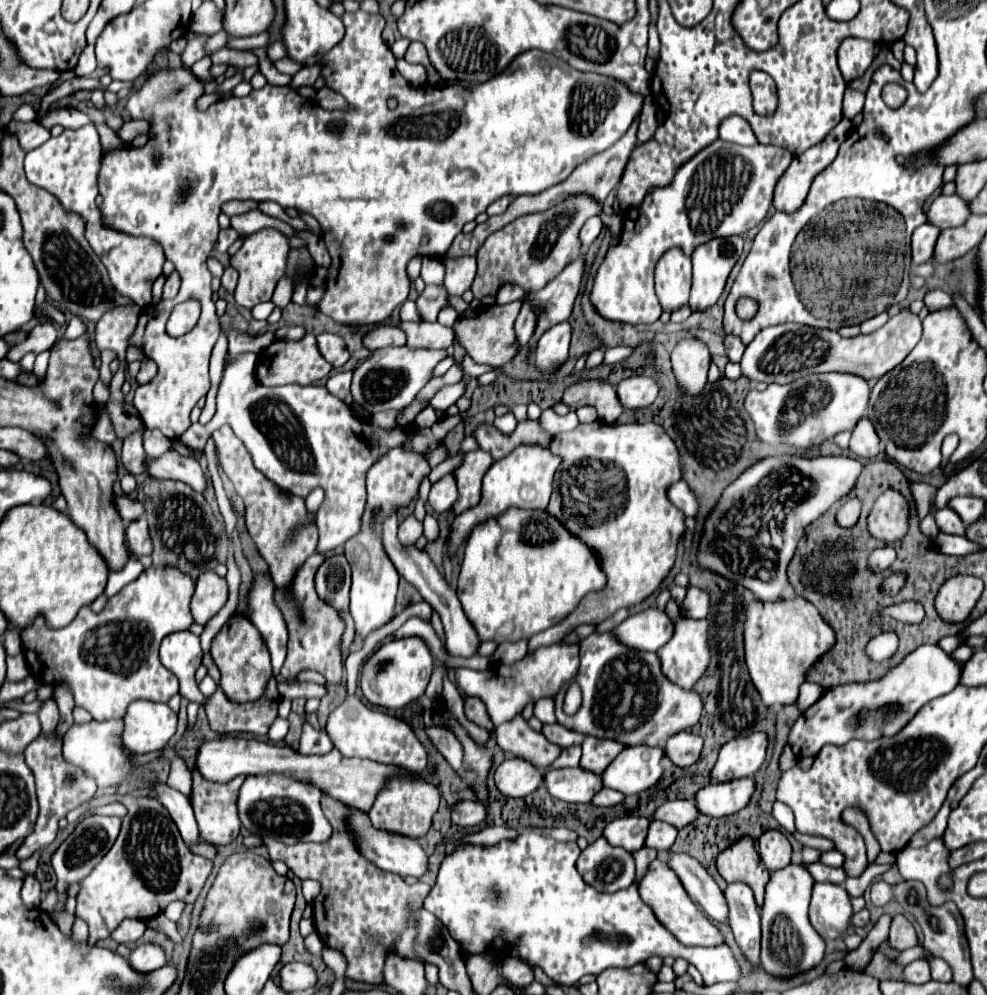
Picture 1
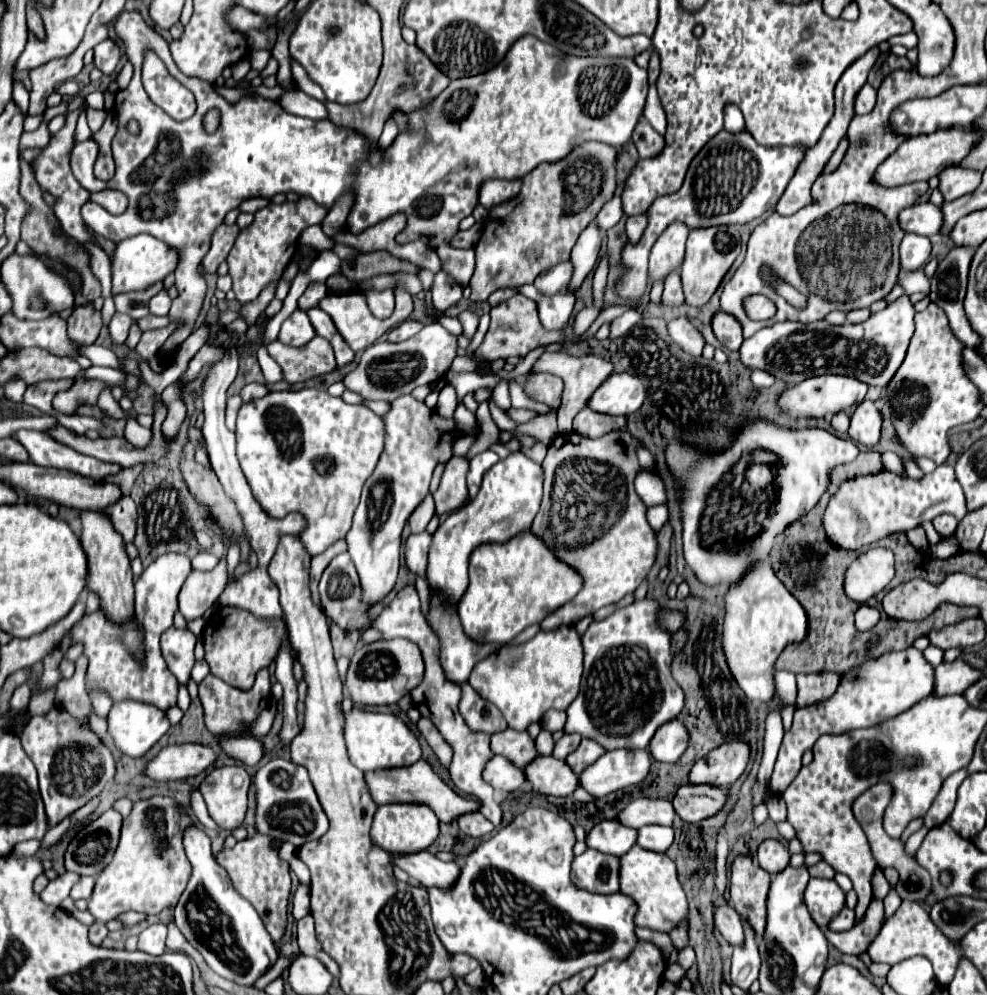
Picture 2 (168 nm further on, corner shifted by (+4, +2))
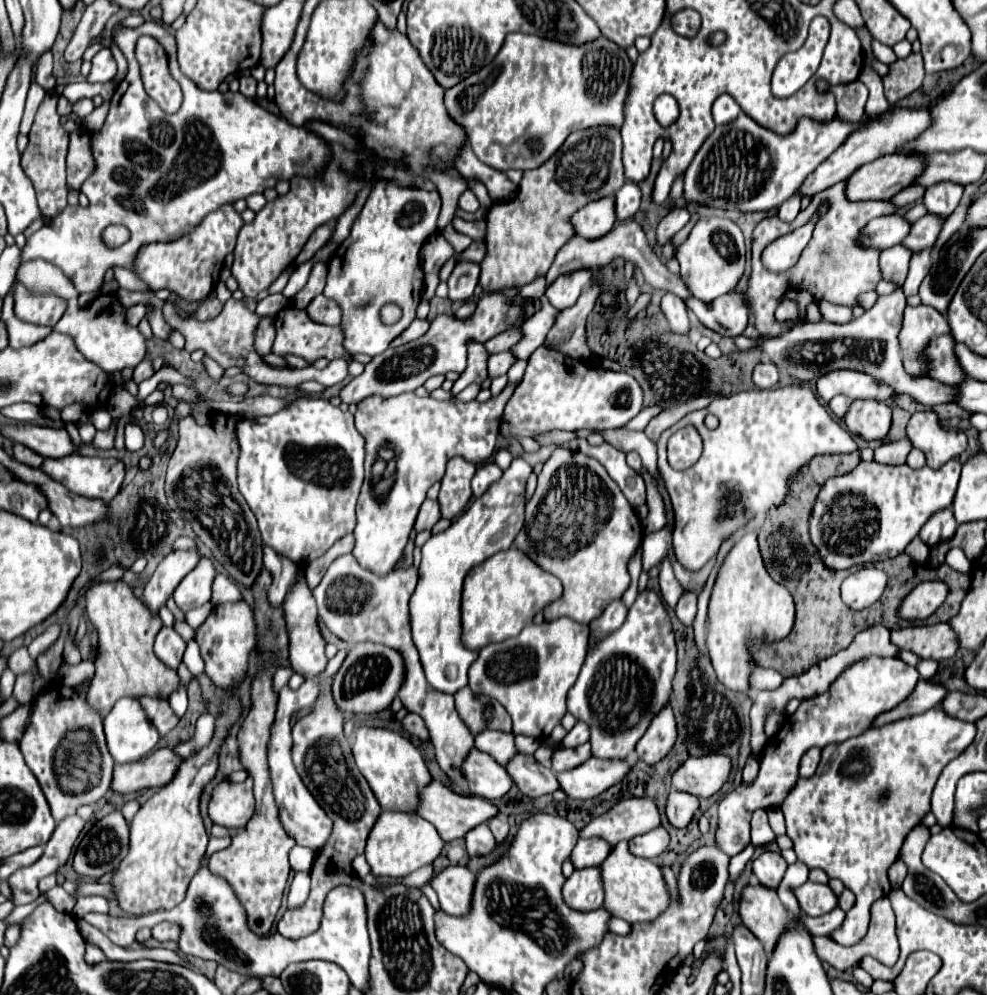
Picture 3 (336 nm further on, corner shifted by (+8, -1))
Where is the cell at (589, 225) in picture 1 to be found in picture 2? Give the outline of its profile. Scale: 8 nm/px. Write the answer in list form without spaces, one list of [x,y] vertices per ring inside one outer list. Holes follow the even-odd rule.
[[[613,196],[597,214],[597,224],[601,226],[601,230],[609,230],[613,228],[621,218],[623,218],[623,202],[621,196]]]

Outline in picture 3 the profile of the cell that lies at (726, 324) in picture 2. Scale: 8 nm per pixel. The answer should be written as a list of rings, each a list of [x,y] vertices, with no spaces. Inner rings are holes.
[[[727,293],[717,297],[711,303],[699,301],[699,299],[685,299],[687,309],[691,309],[697,319],[711,331],[725,335],[725,337],[737,337],[745,331],[749,311],[743,303],[741,293]]]

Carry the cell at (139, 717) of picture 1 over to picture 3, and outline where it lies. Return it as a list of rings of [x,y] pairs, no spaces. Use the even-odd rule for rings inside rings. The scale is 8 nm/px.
[[[123,697],[115,703],[111,713],[103,719],[107,747],[115,763],[133,763],[149,755],[157,741],[159,731],[147,719],[137,699]]]

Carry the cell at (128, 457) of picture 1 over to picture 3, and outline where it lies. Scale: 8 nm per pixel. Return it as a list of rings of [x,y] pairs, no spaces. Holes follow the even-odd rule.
[[[67,455],[63,459],[45,459],[41,465],[41,471],[45,471],[49,477],[53,477],[55,481],[63,483],[69,491],[89,497],[89,499],[103,499],[103,501],[111,501],[123,483],[125,477],[125,467],[123,461],[119,459],[101,459],[101,457],[83,457],[83,455]]]

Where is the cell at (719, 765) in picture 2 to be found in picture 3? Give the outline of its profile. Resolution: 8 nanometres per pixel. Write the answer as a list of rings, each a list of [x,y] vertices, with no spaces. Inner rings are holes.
[[[713,753],[703,757],[687,759],[673,773],[673,787],[677,791],[693,793],[699,799],[715,795],[729,779],[731,773],[731,757]]]

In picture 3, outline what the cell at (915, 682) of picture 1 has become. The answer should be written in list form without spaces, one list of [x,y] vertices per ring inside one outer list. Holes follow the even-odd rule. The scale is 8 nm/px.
[[[867,657],[845,669],[831,683],[827,693],[801,701],[799,709],[793,715],[785,717],[785,723],[777,731],[777,735],[767,741],[761,753],[759,775],[753,785],[741,785],[721,799],[717,845],[727,855],[739,853],[751,841],[751,813],[759,807],[777,807],[785,801],[787,793],[791,793],[799,779],[799,759],[809,747],[841,743],[867,731],[881,713],[887,713],[889,709],[895,709],[901,701],[905,701],[913,693],[917,681],[917,669],[909,667],[897,657]]]

